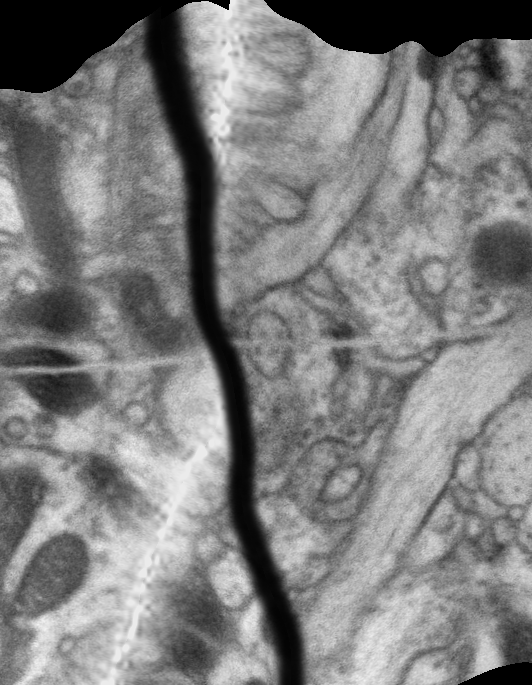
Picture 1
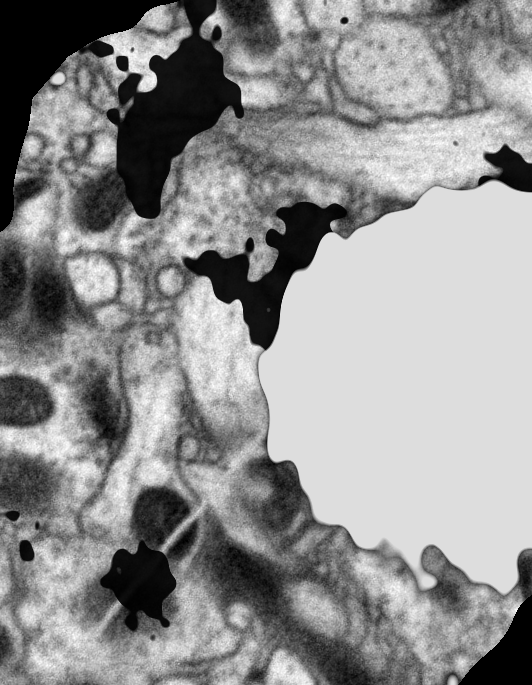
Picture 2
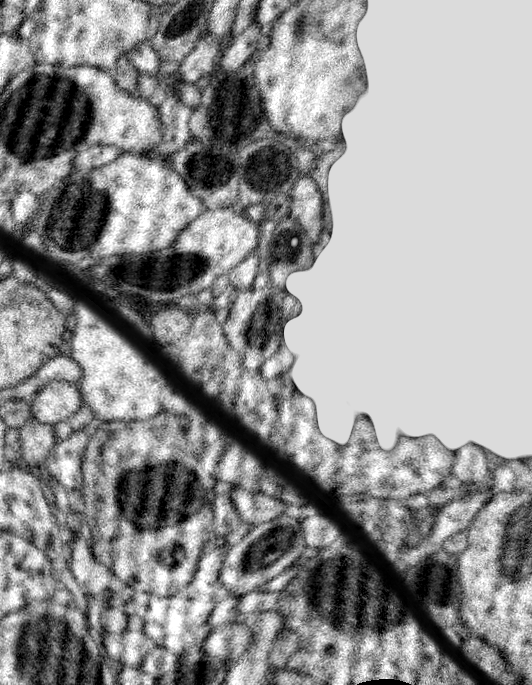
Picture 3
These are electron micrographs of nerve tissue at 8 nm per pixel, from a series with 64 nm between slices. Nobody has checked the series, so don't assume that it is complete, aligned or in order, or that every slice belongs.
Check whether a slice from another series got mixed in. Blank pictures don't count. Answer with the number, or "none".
3

